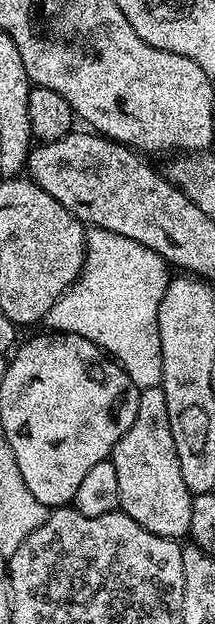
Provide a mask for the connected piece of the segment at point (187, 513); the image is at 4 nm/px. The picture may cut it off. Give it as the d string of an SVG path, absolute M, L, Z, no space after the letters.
M162 386L140 390L137 400L137 416L133 416L133 424L117 440L111 450L110 459L113 468L117 468L117 492L119 493L119 510L127 514L145 532L153 532L153 536L186 539L189 535L189 519L191 516L192 493L185 488L185 479L181 476L181 460L177 460L177 444L173 444L173 428L169 428L169 408L165 405L165 392Z

